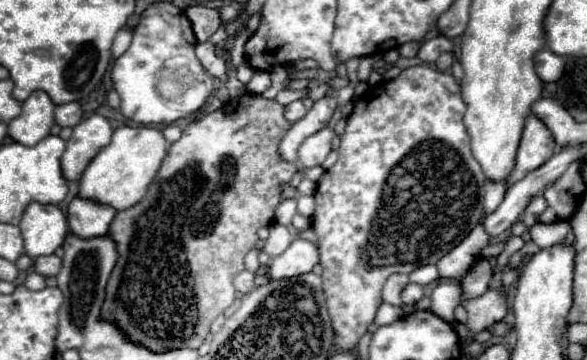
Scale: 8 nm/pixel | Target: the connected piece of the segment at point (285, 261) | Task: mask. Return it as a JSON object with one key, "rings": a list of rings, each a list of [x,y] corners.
{"rings":[[[294,239],[292,245],[270,261],[272,279],[288,279],[302,273],[310,273],[318,263],[318,247],[306,239]]]}

